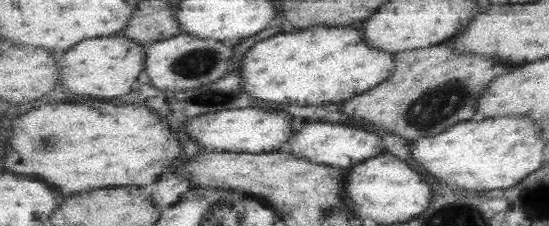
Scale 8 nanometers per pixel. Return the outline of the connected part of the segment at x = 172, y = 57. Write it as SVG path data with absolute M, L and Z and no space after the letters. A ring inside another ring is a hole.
M182 32L166 40L159 40L146 49L146 75L161 91L202 90L207 83L221 79L231 65L231 43L215 39L201 39Z

